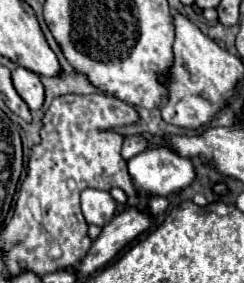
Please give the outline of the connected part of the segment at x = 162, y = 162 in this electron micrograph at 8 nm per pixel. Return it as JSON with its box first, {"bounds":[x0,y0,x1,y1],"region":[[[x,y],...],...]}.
{"bounds":[128,150,196,198],"region":[[[148,150],[140,152],[128,160],[128,174],[140,198],[180,192],[196,178],[192,162],[188,158],[172,158],[168,150],[152,150],[152,154]]]}

